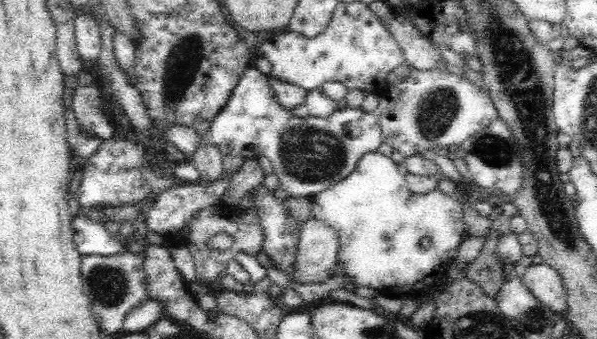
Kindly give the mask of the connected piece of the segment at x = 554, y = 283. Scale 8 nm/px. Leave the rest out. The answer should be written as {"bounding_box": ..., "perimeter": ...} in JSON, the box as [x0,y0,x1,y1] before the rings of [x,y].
{"bounding_box":[523,263,569,313],"perimeter":[[[545,263],[531,265],[523,275],[523,283],[533,293],[533,297],[541,301],[541,305],[547,305],[553,313],[565,313],[569,301],[567,289],[561,275],[553,267]]]}

